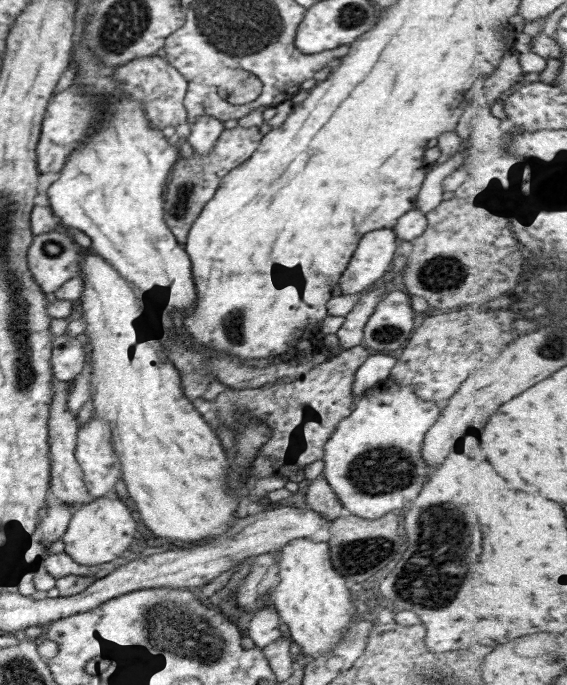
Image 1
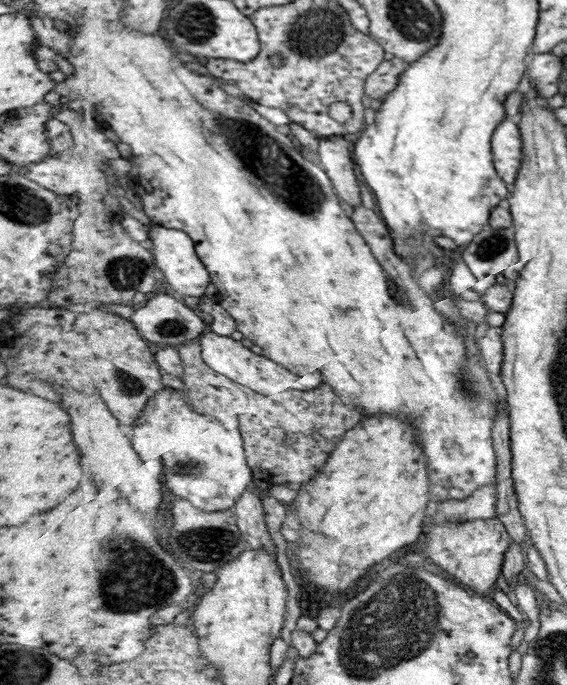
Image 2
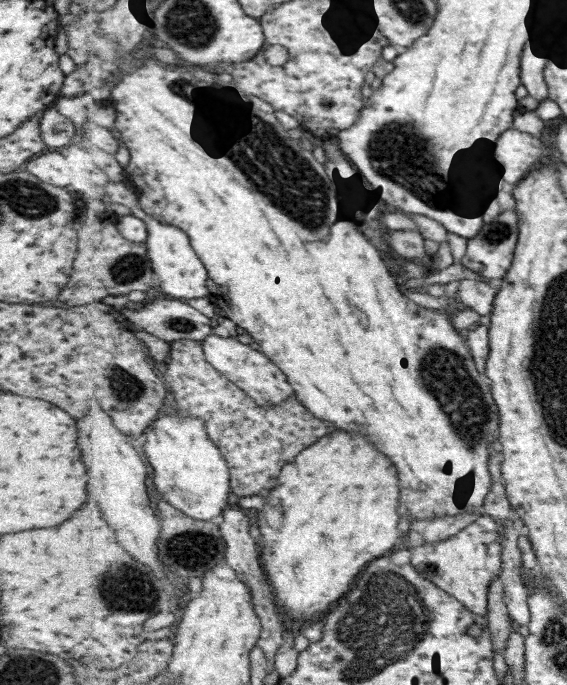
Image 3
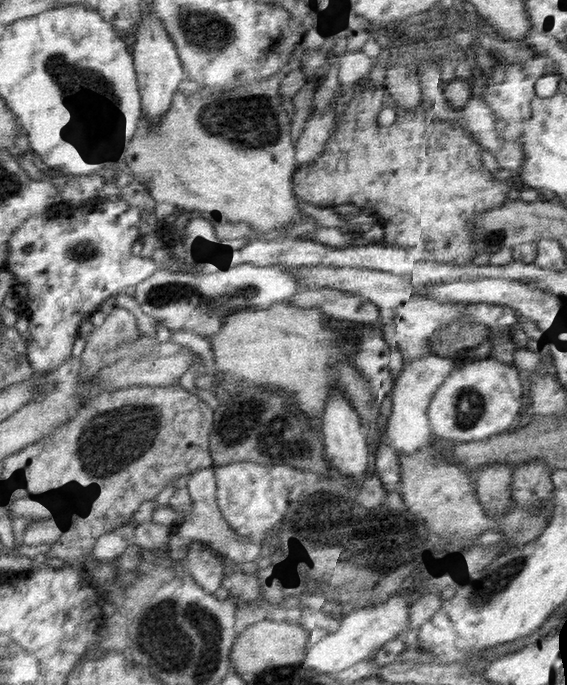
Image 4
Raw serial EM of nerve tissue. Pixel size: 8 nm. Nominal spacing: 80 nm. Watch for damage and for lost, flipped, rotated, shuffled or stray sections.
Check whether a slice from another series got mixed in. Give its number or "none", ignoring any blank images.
4

